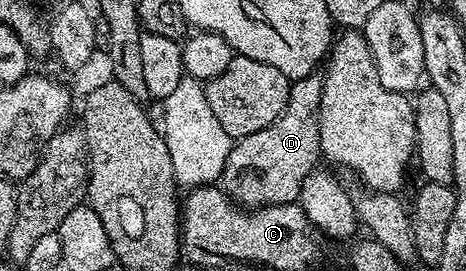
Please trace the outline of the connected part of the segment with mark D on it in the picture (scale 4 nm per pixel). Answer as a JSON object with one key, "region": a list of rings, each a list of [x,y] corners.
{"region":[[[320,74],[303,76],[301,80],[291,81],[292,89],[286,110],[270,126],[254,130],[254,134],[239,137],[233,143],[226,158],[224,172],[219,183],[224,192],[237,205],[248,210],[265,208],[267,204],[295,204],[301,199],[304,183],[310,173],[317,171],[316,164],[322,160],[319,138],[319,100],[322,98],[324,77]]]}

